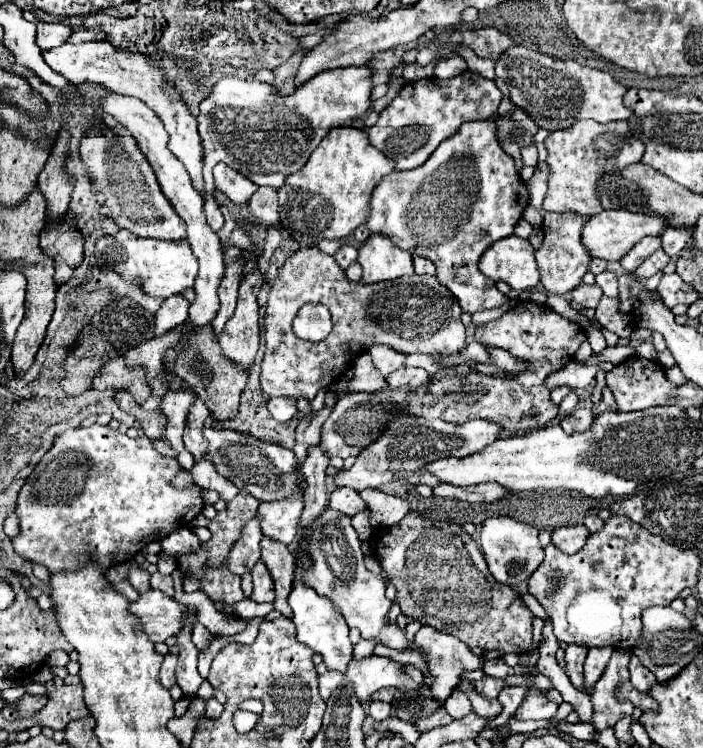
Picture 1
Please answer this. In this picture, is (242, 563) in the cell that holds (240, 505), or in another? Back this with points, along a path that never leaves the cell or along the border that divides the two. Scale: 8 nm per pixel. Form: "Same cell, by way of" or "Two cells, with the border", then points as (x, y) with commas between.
Two cells, with the border (242, 577), (237, 573), (231, 572), (226, 567), (226, 563), (230, 560), (230, 549), (233, 549), (235, 542), (241, 537), (245, 524), (255, 517)

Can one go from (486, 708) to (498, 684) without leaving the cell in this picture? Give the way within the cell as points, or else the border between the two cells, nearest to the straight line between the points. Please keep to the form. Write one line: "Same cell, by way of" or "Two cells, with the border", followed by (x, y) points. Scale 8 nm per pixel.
Two cells, with the border (472, 681), (473, 688), (476, 689), (476, 691), (480, 693), (482, 697), (485, 697), (487, 700), (497, 699)

